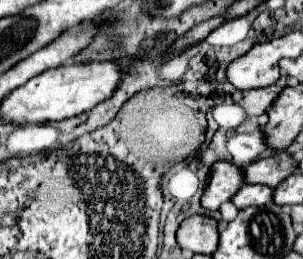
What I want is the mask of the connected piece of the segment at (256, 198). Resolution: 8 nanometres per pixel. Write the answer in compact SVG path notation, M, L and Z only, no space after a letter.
M242 185L240 191L230 199L238 209L244 207L260 207L272 201L272 189L266 185Z

